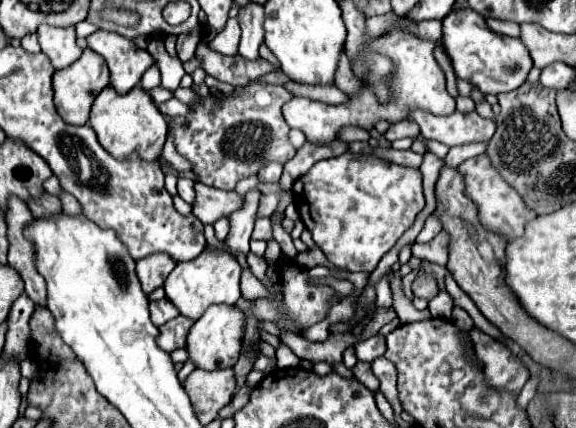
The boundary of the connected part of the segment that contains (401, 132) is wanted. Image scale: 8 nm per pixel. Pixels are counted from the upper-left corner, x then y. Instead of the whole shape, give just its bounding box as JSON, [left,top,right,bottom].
[383,119,419,143]

